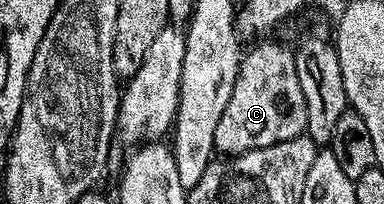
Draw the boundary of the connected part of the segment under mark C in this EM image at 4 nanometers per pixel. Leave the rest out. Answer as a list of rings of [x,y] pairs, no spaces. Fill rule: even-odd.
[[[264,42],[256,46],[252,51],[245,53],[240,59],[240,71],[234,80],[234,92],[230,92],[230,104],[226,104],[226,112],[222,112],[222,120],[218,120],[218,128],[214,128],[214,144],[221,155],[231,156],[234,154],[245,154],[258,148],[266,148],[274,144],[282,144],[286,140],[294,140],[299,134],[306,131],[306,100],[302,97],[302,84],[298,84],[298,68],[295,57],[290,56],[290,50],[279,46],[276,42]]]

